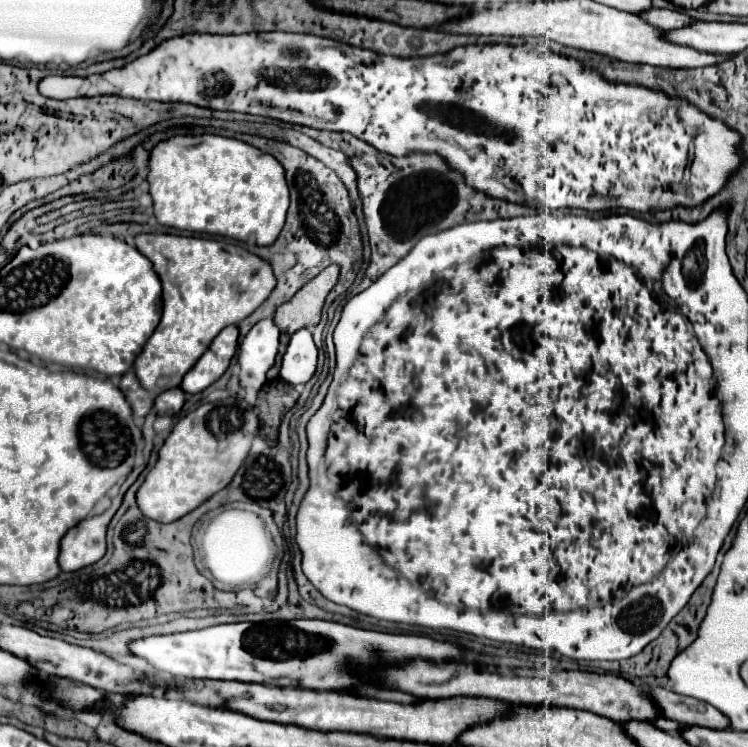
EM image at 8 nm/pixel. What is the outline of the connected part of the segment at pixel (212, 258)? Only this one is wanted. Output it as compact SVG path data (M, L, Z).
M138 234L136 248L154 264L162 280L162 320L134 362L142 386L158 396L180 386L184 374L208 350L218 332L248 318L274 290L272 266L260 256L228 242L176 234Z

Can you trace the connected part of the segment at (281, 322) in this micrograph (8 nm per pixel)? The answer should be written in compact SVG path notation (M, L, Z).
M332 264L324 268L316 278L312 278L304 288L298 290L294 300L282 304L278 308L274 322L284 334L294 334L300 328L316 326L320 322L320 312L328 292L336 286L340 274L340 266Z

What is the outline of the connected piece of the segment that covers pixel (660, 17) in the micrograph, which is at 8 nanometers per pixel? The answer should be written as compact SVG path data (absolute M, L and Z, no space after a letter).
M654 8L654 12L646 12L646 16L642 16L642 18L650 20L650 24L656 24L658 28L664 28L664 30L678 30L678 28L690 26L694 22L694 18L690 18L684 12L658 10L658 8Z

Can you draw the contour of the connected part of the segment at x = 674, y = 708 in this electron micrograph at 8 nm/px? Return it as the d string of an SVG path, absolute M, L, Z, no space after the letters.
M650 690L650 696L654 696L654 700L658 700L660 708L662 708L662 716L678 720L686 726L706 726L706 728L714 728L714 730L730 730L730 720L714 710L710 704L694 700L694 698L684 698L676 692L670 690Z

